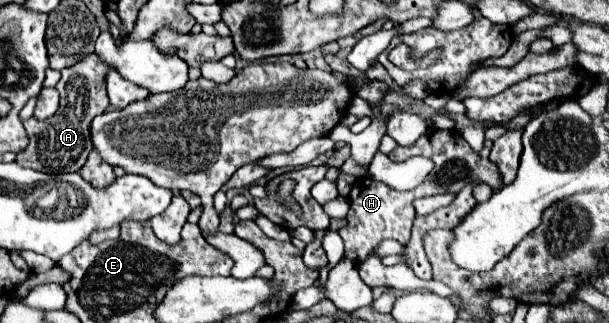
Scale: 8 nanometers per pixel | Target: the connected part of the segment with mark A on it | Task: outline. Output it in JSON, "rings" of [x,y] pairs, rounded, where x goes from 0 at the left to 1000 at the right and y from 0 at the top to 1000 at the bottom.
{"rings":[[[158,161],[138,173],[122,204],[102,217],[102,241],[92,260],[92,279],[99,285],[99,334],[95,334],[92,359],[85,359],[85,365],[79,365],[72,378],[53,378],[56,384],[53,396],[46,396],[46,378],[43,378],[43,409],[46,409],[49,446],[46,446],[46,458],[39,458],[26,483],[26,502],[33,514],[53,520],[53,526],[62,526],[62,533],[76,533],[76,539],[102,539],[102,533],[131,533],[135,526],[144,477],[151,471],[148,378],[154,372],[154,359],[174,347],[174,334],[181,328],[181,310],[177,310],[177,291],[174,291],[174,235],[177,235],[181,217],[187,217],[187,204],[164,186],[164,173]]]}

